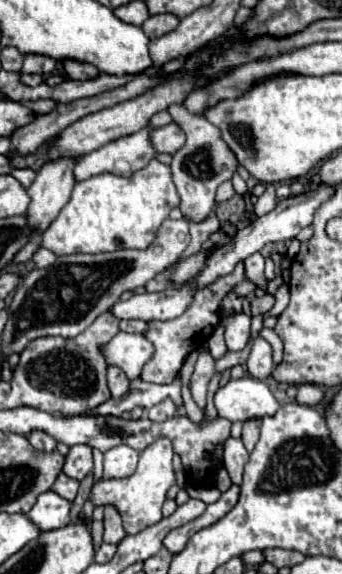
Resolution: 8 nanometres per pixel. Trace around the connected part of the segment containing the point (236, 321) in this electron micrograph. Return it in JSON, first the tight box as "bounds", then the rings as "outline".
{"bounds":[221,312,251,350],"outline":[[[243,312],[221,314],[221,326],[225,328],[225,344],[229,350],[239,350],[251,336],[251,318]]]}

